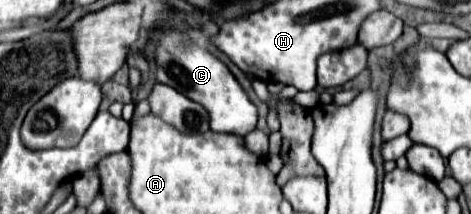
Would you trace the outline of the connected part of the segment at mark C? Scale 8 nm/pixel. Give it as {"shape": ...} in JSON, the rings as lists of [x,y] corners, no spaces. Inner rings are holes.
{"shape":[[[167,30],[161,34],[161,44],[157,48],[157,80],[161,84],[173,86],[193,102],[201,104],[209,114],[209,126],[213,132],[231,132],[245,136],[255,130],[257,124],[257,107],[243,92],[241,84],[227,70],[227,66],[217,60],[207,50],[195,46],[185,34]]]}

